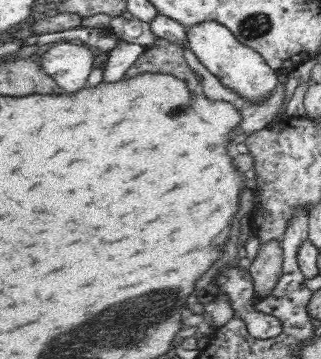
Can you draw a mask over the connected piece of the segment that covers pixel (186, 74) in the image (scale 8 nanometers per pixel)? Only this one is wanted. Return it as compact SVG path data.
M157 37L156 47L144 49L138 62L133 64L123 75L123 78L134 78L138 74L171 74L186 82L192 91L198 91L200 79L186 63L183 49L164 38Z

